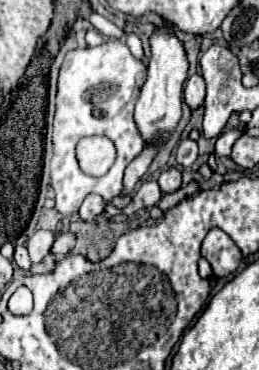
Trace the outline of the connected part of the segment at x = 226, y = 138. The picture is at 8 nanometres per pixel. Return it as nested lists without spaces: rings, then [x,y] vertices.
[[[235,129],[221,133],[221,135],[217,137],[217,143],[215,143],[215,155],[217,155],[217,157],[229,157],[231,147],[233,147],[233,143],[235,143],[237,137],[239,137],[239,133],[237,133]]]

